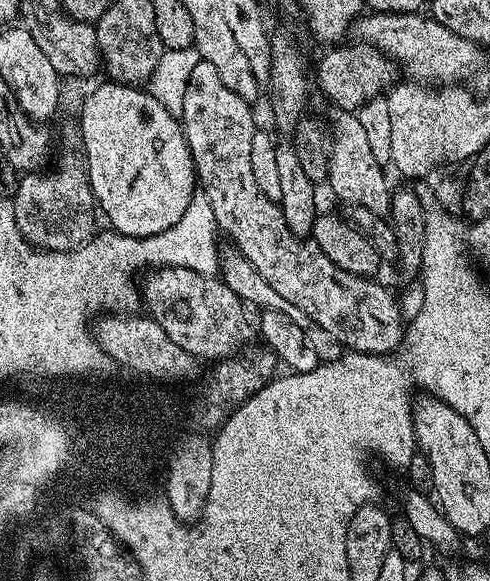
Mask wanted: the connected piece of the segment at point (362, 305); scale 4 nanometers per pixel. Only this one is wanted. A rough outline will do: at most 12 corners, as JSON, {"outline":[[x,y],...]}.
{"outline":[[195,64],[179,121],[218,231],[342,347],[404,339],[392,292],[295,236],[251,173],[252,105]]}

